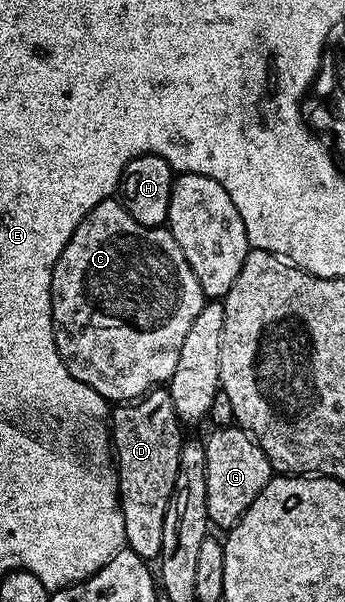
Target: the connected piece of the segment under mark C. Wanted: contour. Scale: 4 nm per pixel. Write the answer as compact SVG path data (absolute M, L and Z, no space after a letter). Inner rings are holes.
M110 199L99 203L75 227L67 247L63 247L63 255L55 263L55 271L51 279L51 311L53 312L53 334L59 355L79 383L87 383L91 391L95 391L99 396L105 398L109 403L128 403L136 401L138 397L148 393L154 387L164 386L175 375L175 363L179 363L179 351L183 351L183 339L187 339L187 331L191 331L191 323L195 323L195 318L199 316L199 311L203 311L206 303L206 295L199 287L199 279L191 271L183 251L179 251L179 243L170 235L168 228L158 227L148 229L143 223L135 223L131 215L126 211L120 200Z

